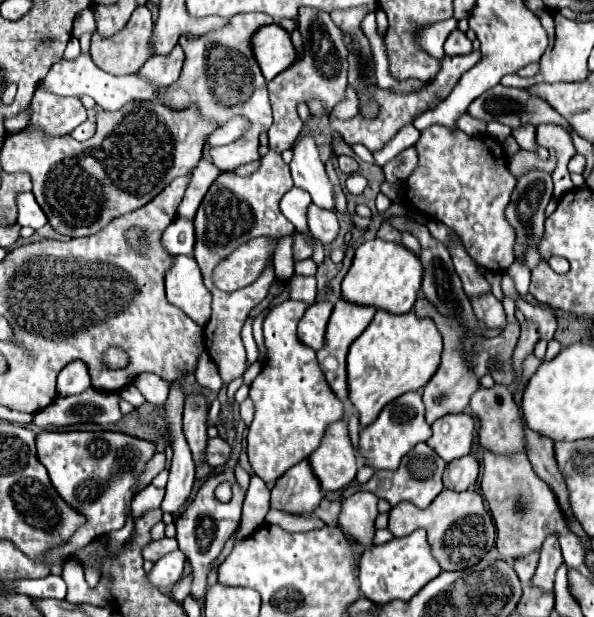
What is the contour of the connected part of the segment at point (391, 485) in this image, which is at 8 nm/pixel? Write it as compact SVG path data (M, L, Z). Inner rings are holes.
M418 443L408 455L404 455L398 471L376 471L374 477L362 485L362 489L372 491L376 497L386 499L390 505L398 505L400 501L412 501L418 507L428 507L444 489L442 485L444 469L446 469L444 459L440 459L426 443Z

